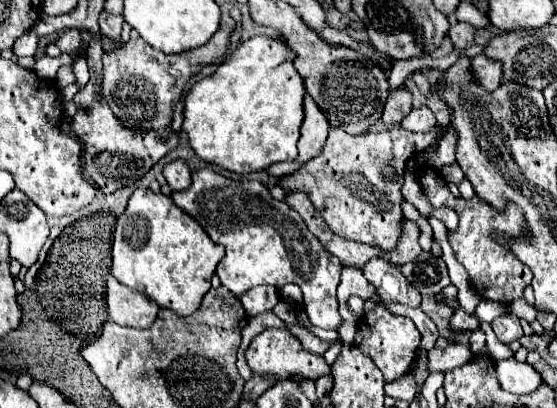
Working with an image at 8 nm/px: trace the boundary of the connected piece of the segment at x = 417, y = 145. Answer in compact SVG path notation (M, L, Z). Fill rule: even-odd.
M439 124L429 132L409 132L403 126L393 126L379 134L359 136L331 128L323 152L305 162L299 172L281 178L279 184L285 192L309 192L315 208L337 236L389 250L397 244L397 222L401 224L403 218L401 184L405 162L437 142L441 132L443 126Z

